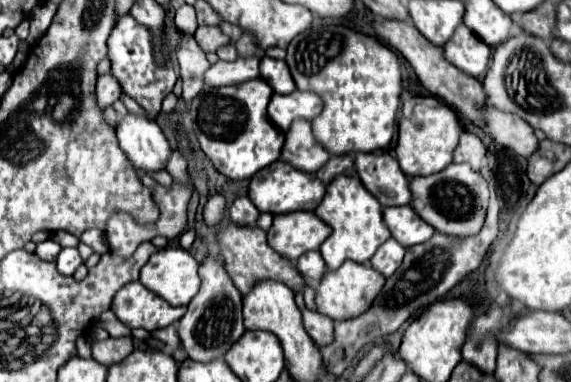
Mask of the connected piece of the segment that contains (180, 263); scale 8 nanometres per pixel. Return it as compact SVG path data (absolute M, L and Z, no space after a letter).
M168 247L152 255L140 271L140 283L170 305L188 305L200 289L200 263L182 247Z

